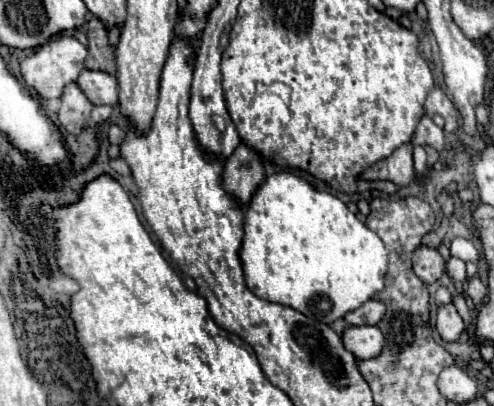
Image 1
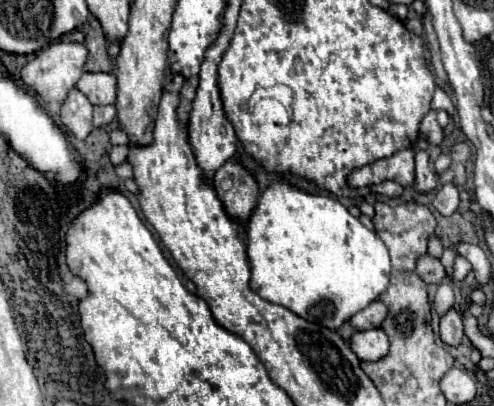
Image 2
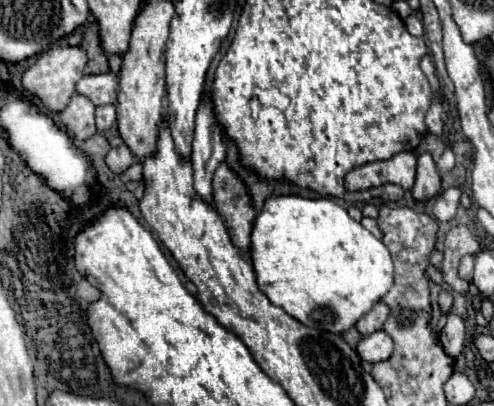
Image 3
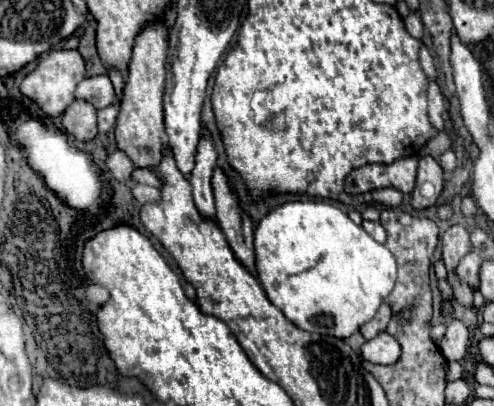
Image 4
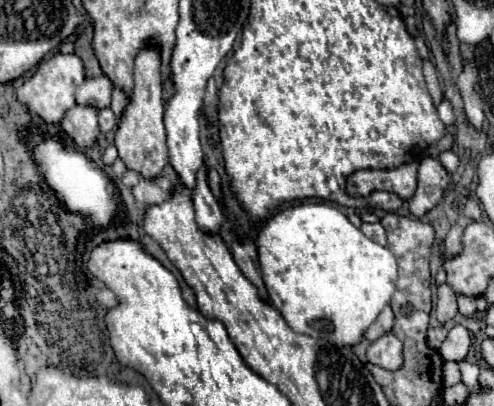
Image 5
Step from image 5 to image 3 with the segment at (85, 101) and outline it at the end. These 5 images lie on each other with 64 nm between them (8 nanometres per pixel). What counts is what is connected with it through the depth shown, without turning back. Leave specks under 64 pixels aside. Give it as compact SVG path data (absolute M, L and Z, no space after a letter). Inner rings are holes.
M112 72L90 74L76 84L76 92L90 98L94 106L116 104L116 90L118 90L118 78Z

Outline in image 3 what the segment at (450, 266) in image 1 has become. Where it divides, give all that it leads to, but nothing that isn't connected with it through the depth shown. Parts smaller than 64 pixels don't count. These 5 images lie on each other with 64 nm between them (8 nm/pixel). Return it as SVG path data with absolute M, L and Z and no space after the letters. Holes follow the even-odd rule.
M462 256L458 266L458 276L462 280L472 280L472 274L474 274L474 256Z

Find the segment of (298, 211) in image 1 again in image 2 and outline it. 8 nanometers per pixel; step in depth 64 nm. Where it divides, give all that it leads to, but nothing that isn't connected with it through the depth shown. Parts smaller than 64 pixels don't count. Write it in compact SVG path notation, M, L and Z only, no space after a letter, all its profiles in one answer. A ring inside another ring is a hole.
M288 180L270 182L258 198L246 222L246 252L252 268L250 286L258 296L330 330L336 330L342 322L374 302L390 284L390 256L378 234L362 226L336 198L308 194Z

